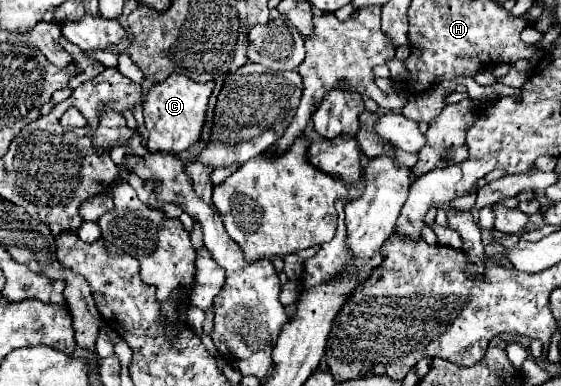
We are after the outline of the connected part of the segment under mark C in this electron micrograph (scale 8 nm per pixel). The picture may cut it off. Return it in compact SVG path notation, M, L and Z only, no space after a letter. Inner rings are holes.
M170 74L164 82L158 82L150 88L144 98L144 120L148 130L148 150L150 152L184 152L188 150L200 136L204 124L204 112L208 106L208 98L214 90L214 82L194 82L184 74Z

